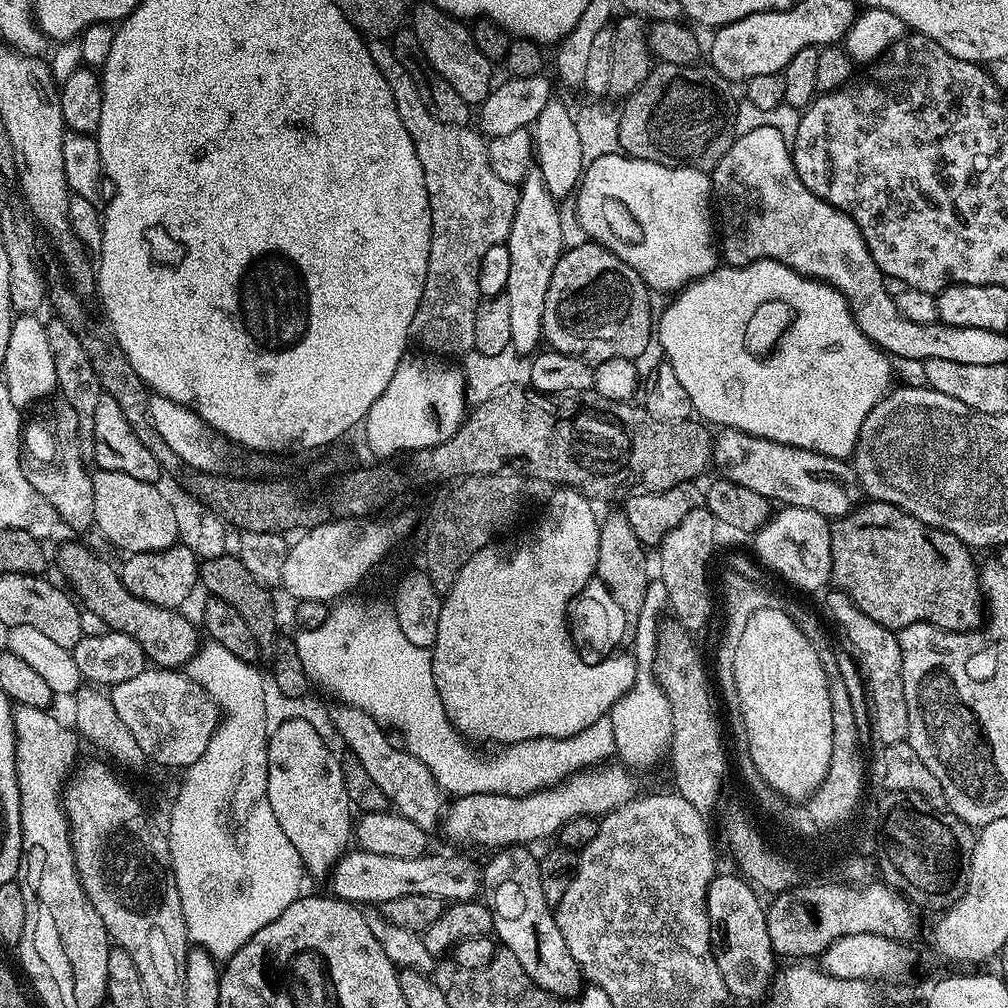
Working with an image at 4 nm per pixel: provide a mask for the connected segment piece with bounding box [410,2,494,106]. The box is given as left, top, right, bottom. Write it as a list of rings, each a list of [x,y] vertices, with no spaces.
[[[434,2],[420,4],[416,9],[411,9],[410,24],[416,31],[416,40],[420,43],[420,48],[424,51],[423,59],[429,68],[432,68],[450,86],[454,86],[454,91],[466,101],[470,106],[483,104],[484,99],[494,87],[492,72],[494,65],[488,61],[486,54],[474,46],[471,27],[463,20],[457,20],[448,12],[442,12]]]

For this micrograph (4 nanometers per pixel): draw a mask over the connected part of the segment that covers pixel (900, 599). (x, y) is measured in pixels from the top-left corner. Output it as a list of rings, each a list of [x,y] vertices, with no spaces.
[[[874,499],[853,507],[852,511],[836,520],[831,529],[831,583],[847,592],[858,610],[868,614],[874,622],[893,630],[911,624],[932,624],[947,632],[975,632],[983,623],[984,598],[978,564],[972,561],[973,553],[968,545],[954,534],[941,528],[932,528],[893,504]]]

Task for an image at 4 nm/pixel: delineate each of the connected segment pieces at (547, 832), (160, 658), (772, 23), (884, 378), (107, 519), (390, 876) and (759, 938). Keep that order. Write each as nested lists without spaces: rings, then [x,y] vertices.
[[[604,762],[574,772],[568,779],[551,788],[539,788],[525,796],[466,794],[455,797],[447,805],[442,817],[442,829],[456,844],[481,844],[487,850],[535,845],[535,840],[555,837],[570,818],[603,818],[637,795],[636,780],[632,777],[635,775],[627,767],[612,763]]]
[[[62,545],[56,552],[56,564],[60,567],[61,574],[68,576],[69,582],[72,583],[71,591],[79,603],[87,611],[98,614],[105,629],[130,634],[130,638],[134,638],[134,642],[142,646],[145,657],[155,667],[183,669],[198,651],[202,636],[196,633],[195,626],[183,616],[183,611],[154,606],[154,602],[146,602],[130,594],[130,590],[126,590],[126,586],[120,581],[119,571],[95,556],[86,545]]]
[[[742,18],[733,24],[724,24],[721,28],[715,29],[711,33],[712,49],[707,49],[706,56],[709,56],[711,67],[716,69],[716,73],[723,80],[729,82],[747,82],[750,78],[758,78],[758,74],[783,73],[784,67],[798,54],[798,50],[815,48],[817,46],[832,46],[843,41],[848,35],[848,28],[852,22],[850,20],[749,20]]]
[[[756,260],[753,264],[744,264],[741,268],[717,266],[700,280],[694,280],[681,288],[669,300],[672,301],[669,302],[668,309],[661,316],[659,313],[654,336],[660,340],[664,351],[663,359],[674,368],[674,374],[678,376],[682,389],[689,395],[693,413],[696,416],[700,415],[701,421],[709,420],[704,422],[709,425],[720,424],[716,426],[721,429],[733,428],[791,448],[817,452],[834,460],[847,461],[851,457],[856,449],[858,434],[862,430],[862,422],[866,422],[866,414],[870,414],[872,407],[882,397],[888,395],[893,387],[894,371],[893,361],[872,344],[870,338],[862,334],[862,330],[858,330],[856,319],[848,308],[848,300],[837,288],[831,288],[828,284],[821,284],[818,280],[798,274],[793,268],[787,268],[777,260]]]
[[[95,469],[91,473],[94,489],[93,525],[122,552],[153,552],[177,543],[177,518],[172,505],[159,493],[155,484],[141,482],[120,471]]]
[[[354,848],[341,856],[330,873],[331,893],[355,904],[383,904],[407,894],[432,894],[445,902],[463,902],[477,897],[480,870],[474,861],[456,854],[431,854],[414,858],[393,858]]]
[[[717,874],[710,882],[706,898],[714,962],[718,962],[718,974],[722,974],[726,982],[729,997],[736,999],[737,996],[740,1000],[769,995],[778,971],[778,957],[770,942],[766,904],[756,894],[757,889],[744,876]]]

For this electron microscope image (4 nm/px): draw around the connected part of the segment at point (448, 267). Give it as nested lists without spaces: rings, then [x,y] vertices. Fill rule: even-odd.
[[[372,38],[366,47],[390,86],[393,105],[398,106],[400,126],[410,134],[418,162],[422,162],[432,223],[430,262],[411,335],[415,343],[417,340],[424,347],[421,349],[452,358],[448,356],[460,356],[474,349],[474,314],[482,299],[478,290],[478,266],[482,266],[482,254],[490,246],[507,241],[520,194],[517,185],[504,182],[490,170],[488,146],[479,131],[471,132],[468,126],[446,126],[446,122],[438,122],[426,110],[409,65],[404,65],[388,44],[391,43],[387,39]]]

